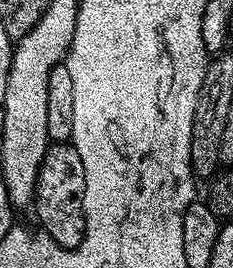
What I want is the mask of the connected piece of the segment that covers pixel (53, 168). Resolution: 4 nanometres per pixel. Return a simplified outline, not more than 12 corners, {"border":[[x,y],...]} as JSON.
{"border":[[72,142],[46,149],[40,230],[60,247],[85,233],[85,174]]}

